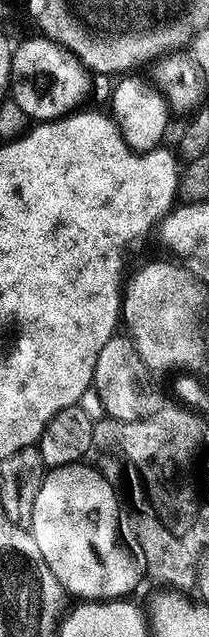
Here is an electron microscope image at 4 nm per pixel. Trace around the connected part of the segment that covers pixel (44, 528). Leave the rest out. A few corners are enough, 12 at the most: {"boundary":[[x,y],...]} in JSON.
{"boundary":[[88,463],[49,468],[30,531],[76,599],[142,578],[122,501]]}

